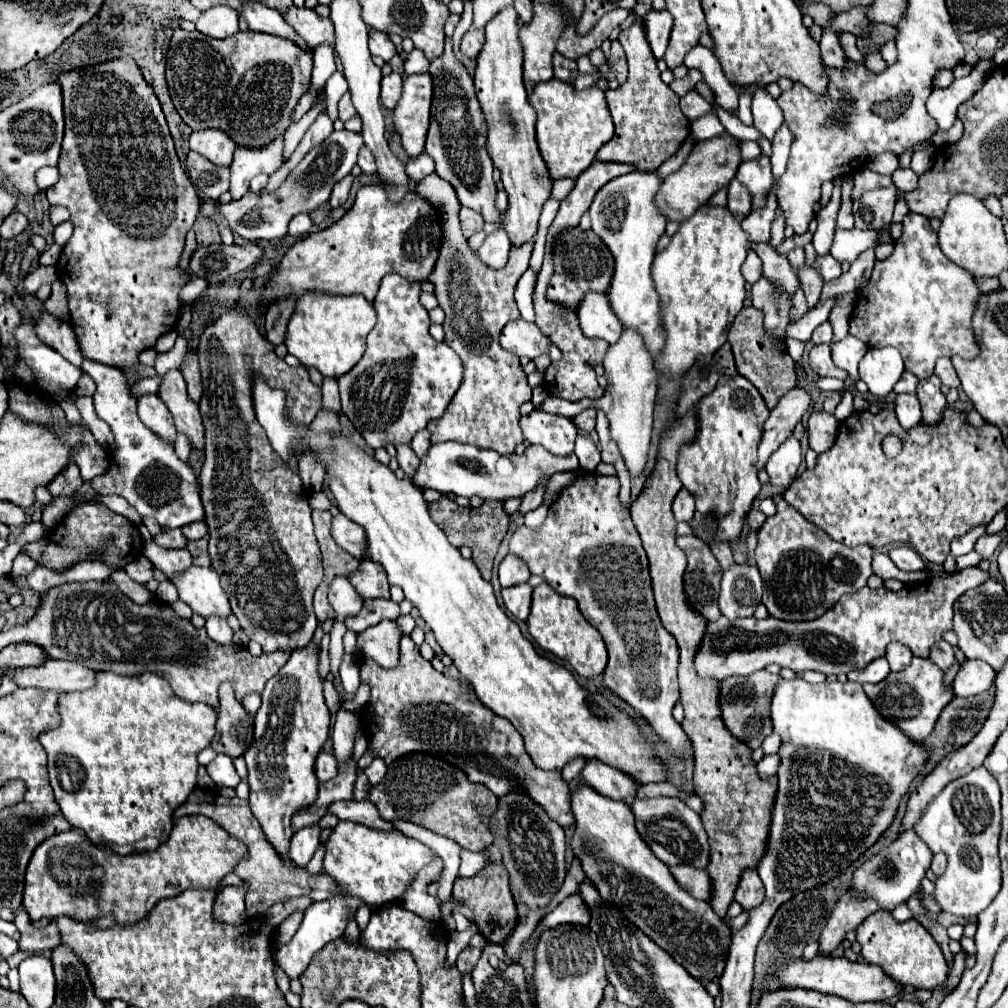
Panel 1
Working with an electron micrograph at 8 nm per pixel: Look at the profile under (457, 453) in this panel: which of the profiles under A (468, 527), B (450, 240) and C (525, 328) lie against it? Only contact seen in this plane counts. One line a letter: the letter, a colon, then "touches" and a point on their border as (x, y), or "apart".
A: touches (495, 499)
B: touches (474, 446)
C: apart

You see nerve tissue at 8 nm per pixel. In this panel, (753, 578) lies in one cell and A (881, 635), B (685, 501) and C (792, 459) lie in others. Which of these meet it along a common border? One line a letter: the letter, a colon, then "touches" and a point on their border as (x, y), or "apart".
A: touches (735, 619)
B: apart
C: apart

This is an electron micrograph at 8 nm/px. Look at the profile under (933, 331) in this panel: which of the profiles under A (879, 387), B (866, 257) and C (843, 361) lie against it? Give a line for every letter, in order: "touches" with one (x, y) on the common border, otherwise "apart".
A: touches (896, 348)
B: touches (868, 279)
C: touches (860, 339)

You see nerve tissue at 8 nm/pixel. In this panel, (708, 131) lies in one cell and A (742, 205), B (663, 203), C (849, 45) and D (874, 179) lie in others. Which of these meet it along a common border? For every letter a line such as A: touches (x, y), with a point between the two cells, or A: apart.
A: apart
B: touches (710, 138)
C: apart
D: apart

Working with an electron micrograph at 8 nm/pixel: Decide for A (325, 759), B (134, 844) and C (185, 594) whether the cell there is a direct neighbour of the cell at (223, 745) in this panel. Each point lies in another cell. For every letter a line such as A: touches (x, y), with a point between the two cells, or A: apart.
A: apart
B: touches (215, 728)
C: apart

